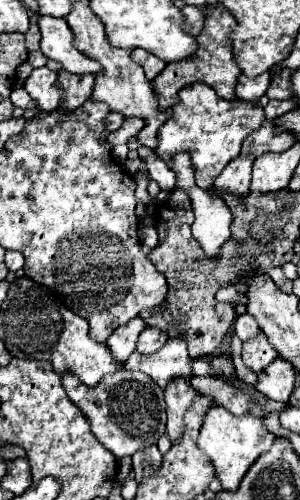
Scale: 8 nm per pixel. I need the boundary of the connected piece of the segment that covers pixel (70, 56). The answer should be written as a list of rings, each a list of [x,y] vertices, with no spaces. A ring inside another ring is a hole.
[[[40,16],[38,28],[40,28],[40,34],[42,34],[42,40],[40,40],[42,54],[46,58],[60,62],[66,72],[98,74],[102,70],[96,60],[86,58],[82,52],[76,50],[72,30],[68,28],[64,18]]]

